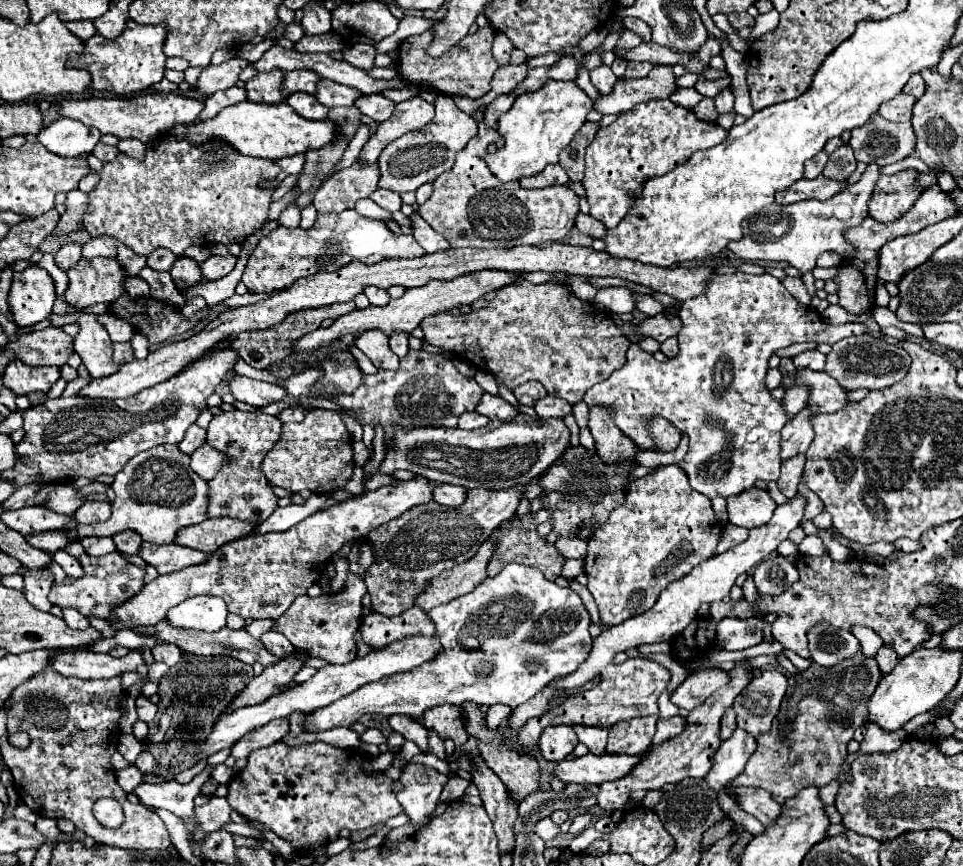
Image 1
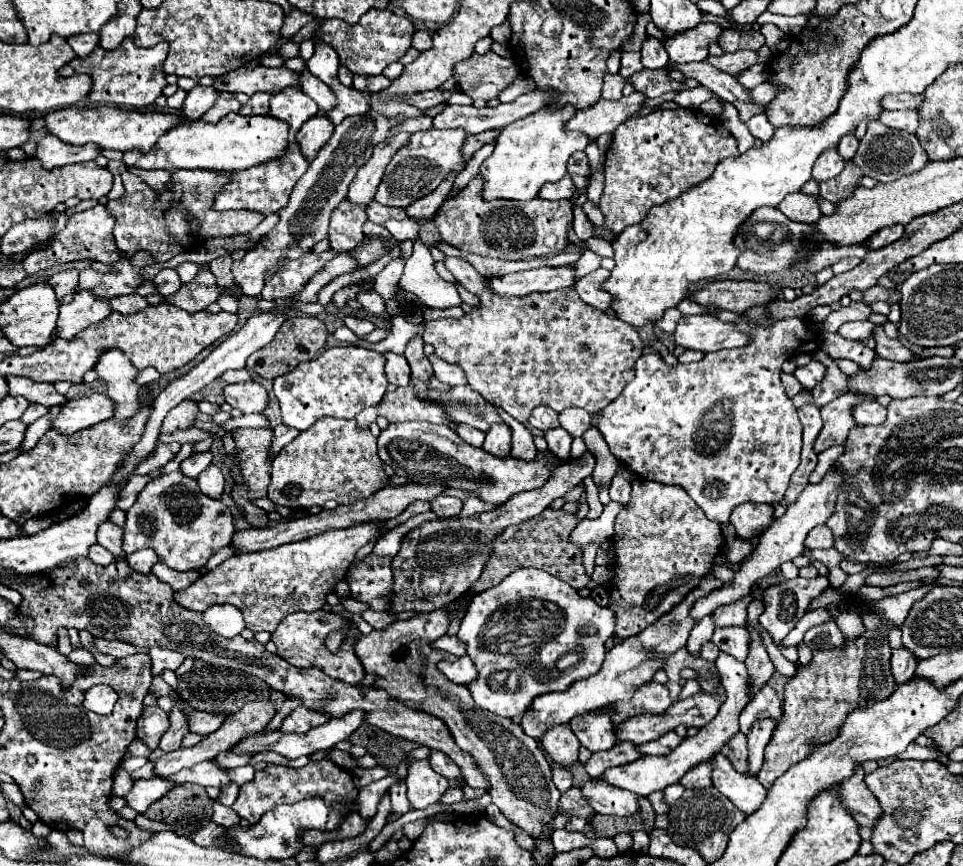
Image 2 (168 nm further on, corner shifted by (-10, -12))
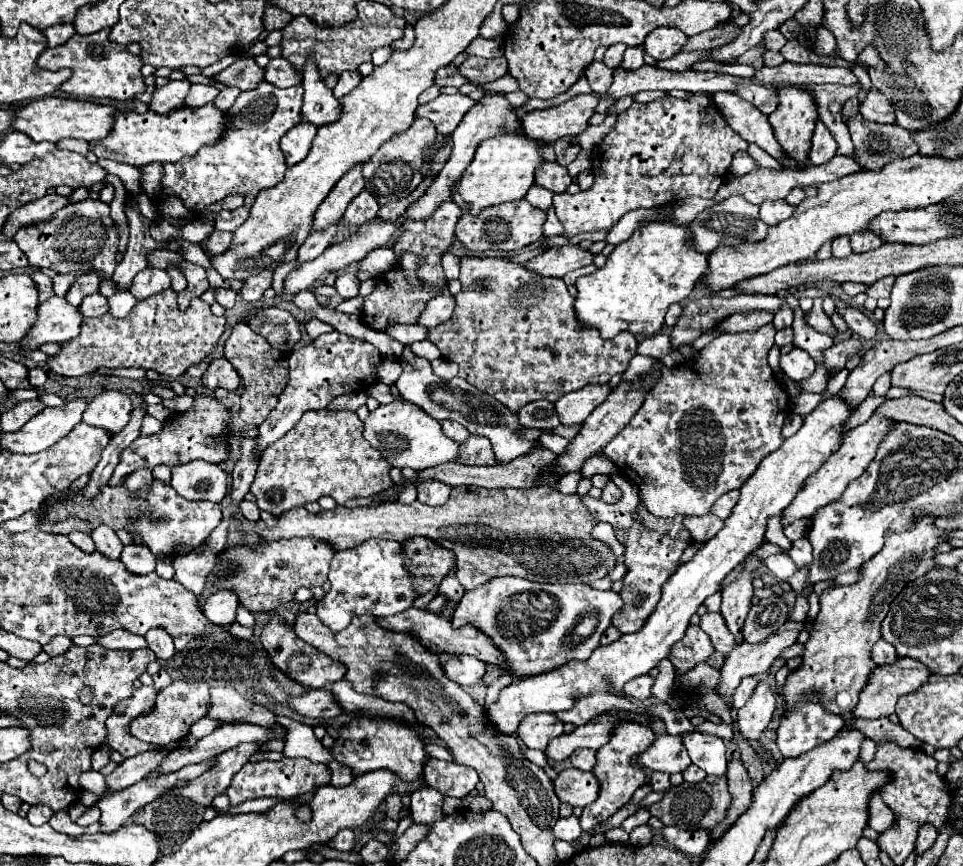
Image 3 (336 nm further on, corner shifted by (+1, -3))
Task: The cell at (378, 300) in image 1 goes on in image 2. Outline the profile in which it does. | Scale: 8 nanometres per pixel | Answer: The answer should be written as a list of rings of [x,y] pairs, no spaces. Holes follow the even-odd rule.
[[[377,291],[363,293],[363,297],[359,297],[359,303],[373,315],[383,315],[385,313],[385,299]]]

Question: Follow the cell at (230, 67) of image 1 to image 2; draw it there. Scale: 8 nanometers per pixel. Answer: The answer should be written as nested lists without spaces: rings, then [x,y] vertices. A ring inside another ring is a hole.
[[[197,85],[187,93],[187,99],[183,103],[183,115],[187,119],[199,119],[203,113],[207,113],[215,101],[219,99],[219,91],[215,87],[203,87]]]

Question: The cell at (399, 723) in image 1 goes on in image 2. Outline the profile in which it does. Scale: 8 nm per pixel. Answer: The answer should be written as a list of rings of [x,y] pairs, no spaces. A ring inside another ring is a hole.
[[[431,749],[431,753],[429,753],[429,763],[431,763],[431,767],[433,767],[439,775],[443,775],[443,777],[447,777],[447,779],[459,779],[459,777],[461,777],[459,767],[457,767],[447,755],[443,755],[443,753],[437,751],[437,749]]]

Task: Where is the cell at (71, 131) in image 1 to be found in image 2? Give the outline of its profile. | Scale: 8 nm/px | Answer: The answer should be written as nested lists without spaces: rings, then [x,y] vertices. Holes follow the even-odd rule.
[[[45,135],[37,143],[37,153],[35,153],[35,157],[41,161],[41,165],[47,165],[47,169],[63,167],[63,165],[71,165],[71,163],[95,161],[99,155],[101,155],[99,145],[93,145],[93,143],[69,145],[55,135]]]

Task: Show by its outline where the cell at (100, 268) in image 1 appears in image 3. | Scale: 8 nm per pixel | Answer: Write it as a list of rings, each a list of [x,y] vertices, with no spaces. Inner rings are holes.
[[[52,296],[38,306],[36,322],[18,344],[22,350],[38,350],[46,342],[64,344],[80,334],[80,324],[82,316],[76,312],[76,306],[60,296]]]

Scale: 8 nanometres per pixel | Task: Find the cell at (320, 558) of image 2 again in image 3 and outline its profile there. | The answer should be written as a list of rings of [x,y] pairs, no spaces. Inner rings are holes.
[[[278,540],[272,544],[262,542],[254,548],[236,546],[220,558],[222,562],[234,564],[236,572],[226,580],[218,580],[218,584],[224,590],[234,590],[240,604],[250,612],[268,612],[292,602],[300,586],[322,586],[328,576],[332,554],[332,548],[320,544],[320,540]]]

